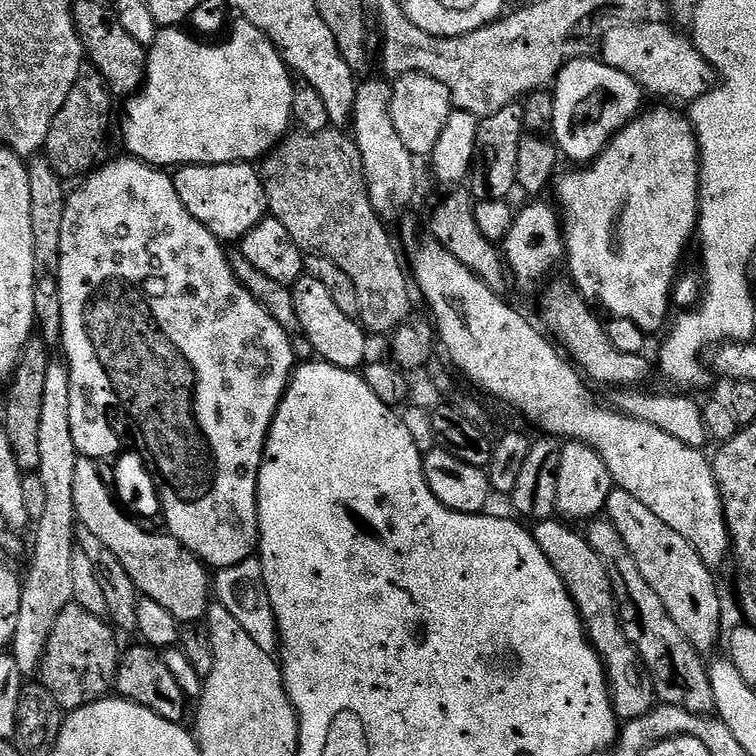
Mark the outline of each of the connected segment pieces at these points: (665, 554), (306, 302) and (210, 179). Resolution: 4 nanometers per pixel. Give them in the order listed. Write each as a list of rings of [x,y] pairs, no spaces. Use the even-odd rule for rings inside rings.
[[[613,487],[608,499],[606,518],[616,527],[618,534],[622,534],[624,544],[630,550],[630,558],[634,558],[634,563],[638,566],[638,574],[642,574],[642,578],[650,582],[654,594],[658,594],[658,598],[662,601],[662,606],[666,606],[666,614],[674,618],[674,626],[678,626],[678,630],[686,634],[688,641],[701,654],[708,654],[708,651],[719,640],[720,643],[722,640],[722,632],[720,636],[720,592],[716,589],[715,578],[712,577],[715,576],[713,569],[708,568],[706,562],[702,562],[698,550],[694,550],[694,546],[690,546],[690,542],[686,542],[686,538],[682,538],[678,530],[670,530],[670,526],[662,522],[662,518],[653,514],[643,502],[638,502],[634,494],[626,494],[626,490]]]
[[[310,275],[301,276],[300,281],[291,285],[291,290],[298,322],[302,326],[304,337],[310,342],[313,353],[323,363],[332,364],[336,368],[359,369],[369,359],[370,339],[369,333],[362,327],[359,319],[342,314],[334,298],[330,298],[329,292]]]
[[[248,162],[186,164],[175,169],[172,181],[178,190],[178,198],[182,198],[182,206],[186,206],[194,219],[202,222],[202,226],[206,226],[206,230],[221,242],[239,242],[247,232],[254,230],[254,226],[258,226],[260,220],[265,219],[268,212],[264,181],[259,171]]]

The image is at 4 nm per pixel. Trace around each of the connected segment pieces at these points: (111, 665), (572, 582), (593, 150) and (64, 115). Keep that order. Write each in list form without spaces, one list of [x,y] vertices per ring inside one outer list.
[[[67,604],[62,614],[58,614],[40,660],[38,682],[54,697],[60,709],[85,708],[109,695],[122,655],[115,635],[117,633],[107,619],[88,613],[78,604]]]
[[[553,518],[539,521],[531,529],[531,533],[538,542],[542,554],[546,554],[546,558],[550,558],[550,566],[554,566],[554,570],[562,578],[570,598],[576,604],[580,619],[584,622],[584,631],[588,634],[588,640],[596,649],[596,653],[600,655],[600,659],[604,661],[604,672],[608,675],[608,691],[612,694],[612,708],[615,709],[617,717],[624,722],[637,720],[657,707],[658,701],[656,691],[652,685],[652,677],[642,670],[640,655],[622,630],[620,613],[616,607],[616,595],[612,592],[610,574],[606,570],[602,558],[598,558],[594,546],[590,546],[587,535],[580,533],[579,536],[572,528],[575,527],[569,526],[563,519]]]
[[[569,59],[556,75],[550,92],[554,102],[551,135],[556,136],[555,147],[563,155],[565,152],[570,159],[577,160],[577,165],[584,166],[595,160],[613,136],[640,115],[646,93],[634,78],[622,74],[622,70],[614,70],[603,59],[580,59]]]
[[[94,70],[81,71],[74,82],[74,90],[70,90],[70,98],[66,98],[66,106],[58,110],[44,143],[46,159],[65,181],[83,178],[97,167],[100,151],[104,148],[104,135],[108,132],[108,111],[112,103],[114,97],[101,76]]]

